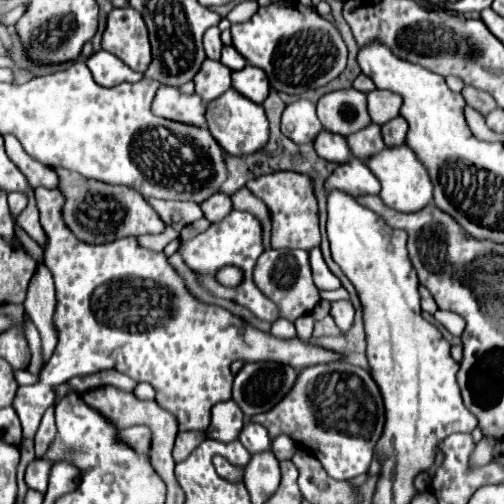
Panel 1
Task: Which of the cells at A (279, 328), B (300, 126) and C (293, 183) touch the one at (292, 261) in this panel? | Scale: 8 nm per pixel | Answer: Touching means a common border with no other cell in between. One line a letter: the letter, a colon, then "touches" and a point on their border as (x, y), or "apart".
A: touches (286, 319)
B: apart
C: touches (291, 248)

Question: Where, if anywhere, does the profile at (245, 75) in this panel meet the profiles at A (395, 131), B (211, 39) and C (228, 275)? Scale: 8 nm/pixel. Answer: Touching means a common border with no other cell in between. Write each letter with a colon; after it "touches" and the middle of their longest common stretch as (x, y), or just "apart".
A: apart
B: apart
C: apart

